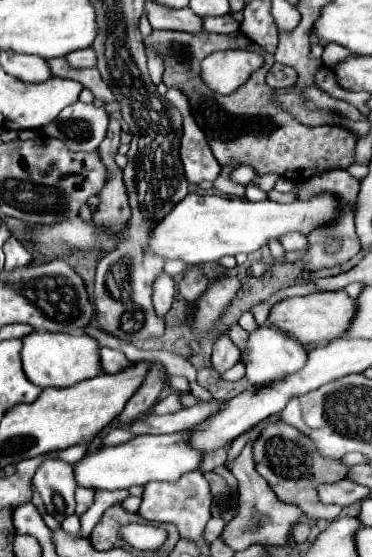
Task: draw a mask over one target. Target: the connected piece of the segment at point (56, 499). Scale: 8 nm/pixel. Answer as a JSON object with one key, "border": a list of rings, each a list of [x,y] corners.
{"border":[[[46,458],[38,472],[34,474],[32,484],[40,492],[46,512],[52,514],[58,522],[74,514],[76,502],[74,502],[74,490],[76,480],[72,472],[72,464],[66,464],[62,460]]]}

